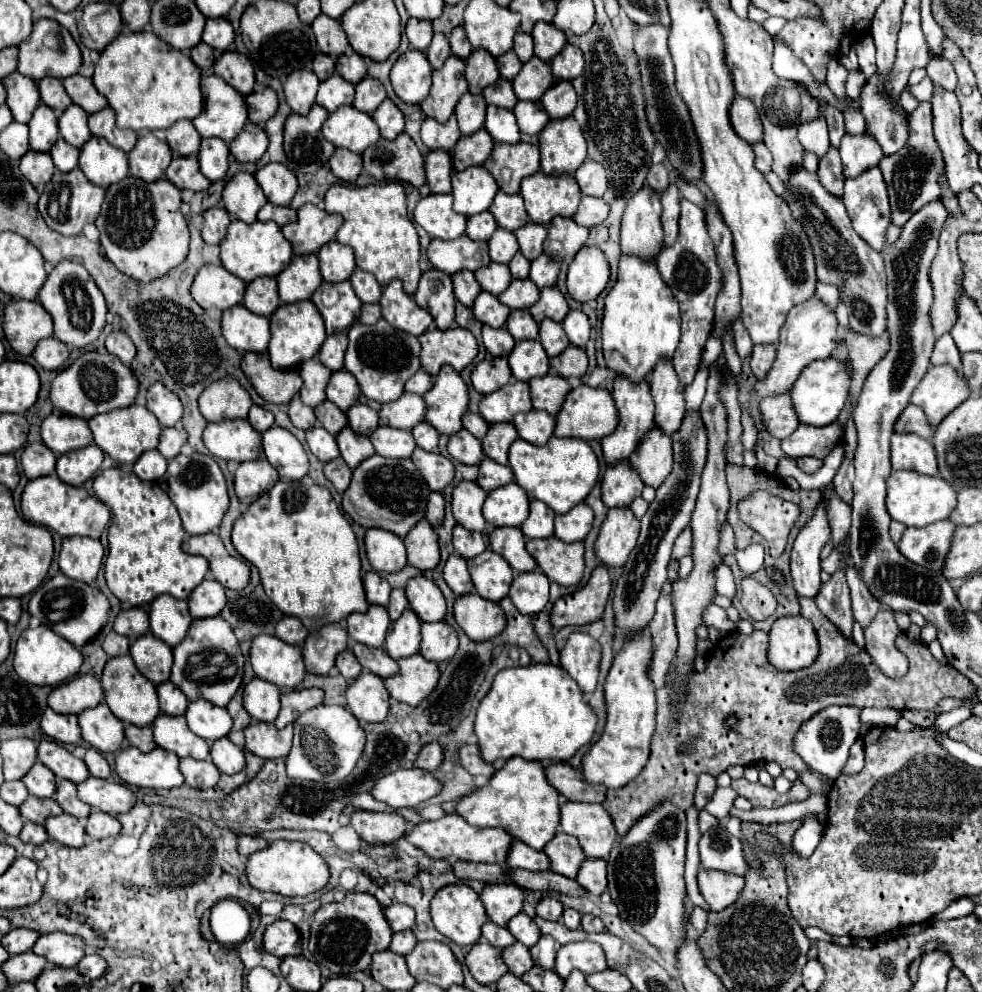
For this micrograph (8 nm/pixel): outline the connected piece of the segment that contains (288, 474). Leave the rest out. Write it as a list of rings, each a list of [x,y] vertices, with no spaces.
[[[270,427],[262,433],[262,439],[264,455],[270,461],[270,465],[280,473],[280,477],[298,481],[308,473],[308,455],[300,441],[288,429]]]

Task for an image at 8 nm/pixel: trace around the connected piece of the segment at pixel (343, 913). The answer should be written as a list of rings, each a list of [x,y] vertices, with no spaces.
[[[348,893],[340,903],[322,905],[310,925],[308,949],[318,965],[328,967],[336,975],[366,971],[372,955],[386,951],[392,941],[392,929],[384,917],[384,907],[370,893]]]

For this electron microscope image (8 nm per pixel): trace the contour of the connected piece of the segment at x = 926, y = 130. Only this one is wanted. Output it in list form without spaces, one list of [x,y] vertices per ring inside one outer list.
[[[920,103],[910,113],[908,123],[910,123],[910,137],[908,137],[904,149],[894,153],[894,157],[884,157],[880,161],[880,169],[882,169],[884,181],[888,185],[890,211],[892,211],[890,219],[898,227],[902,227],[920,209],[920,205],[926,205],[926,201],[934,201],[940,197],[938,175],[944,173],[942,153],[938,149],[938,143],[934,141],[934,133],[932,133],[930,103]]]

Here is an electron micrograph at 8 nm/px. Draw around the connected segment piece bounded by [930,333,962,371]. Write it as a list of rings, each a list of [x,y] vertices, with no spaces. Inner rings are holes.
[[[944,333],[942,337],[936,339],[936,345],[934,345],[934,351],[932,351],[932,357],[930,357],[932,365],[942,365],[942,361],[948,361],[956,371],[962,367],[960,351],[958,351],[956,343],[952,341],[950,333]]]

